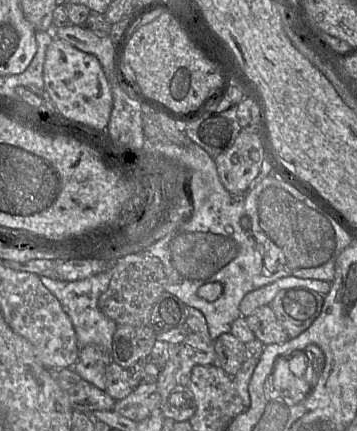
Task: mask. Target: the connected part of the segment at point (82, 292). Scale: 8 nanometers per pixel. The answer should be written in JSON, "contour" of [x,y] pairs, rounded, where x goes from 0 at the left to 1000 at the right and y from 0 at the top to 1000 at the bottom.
{"contour":[[[314,613],[289,631],[210,652],[146,647],[120,638],[109,643],[120,661],[165,696],[179,722],[199,738],[221,807],[263,798],[314,824],[314,789],[328,752],[275,712],[277,687],[300,673],[314,643]]]}

